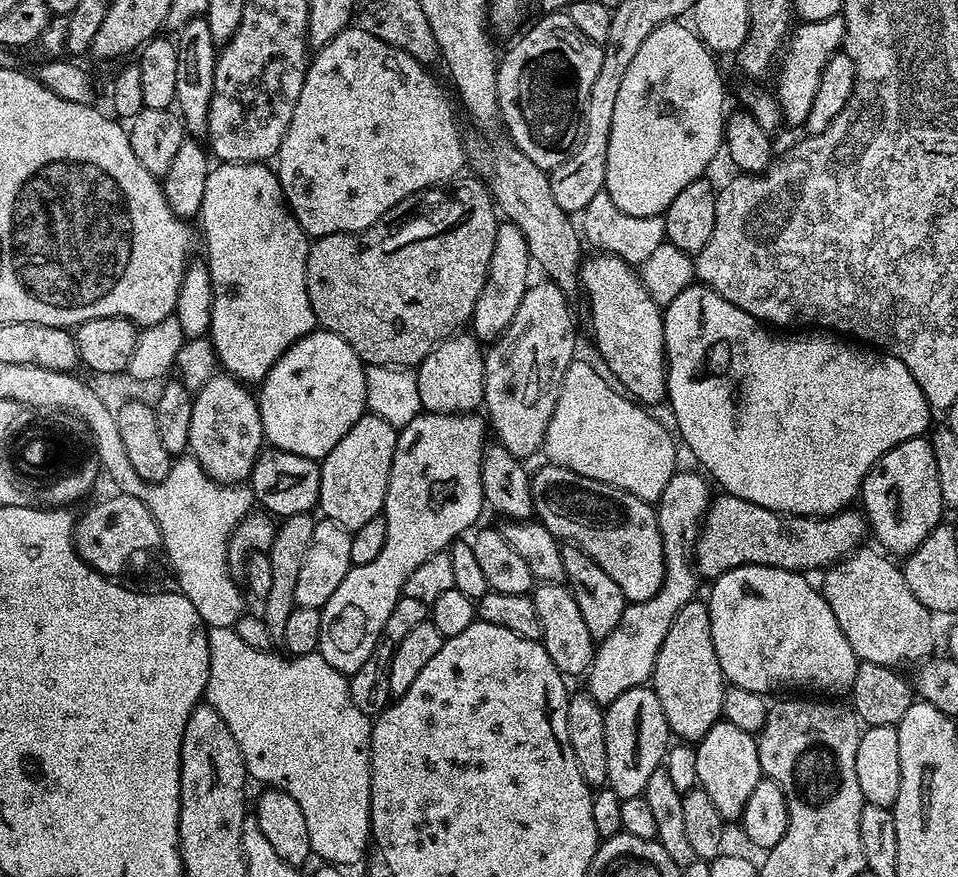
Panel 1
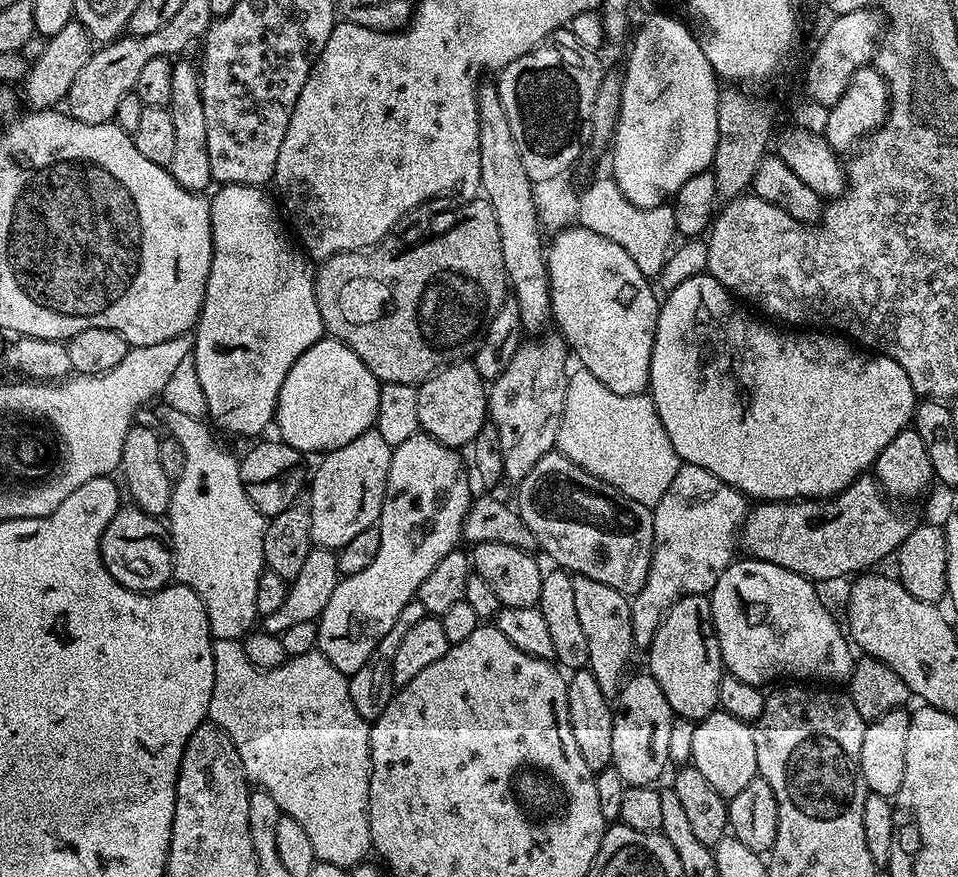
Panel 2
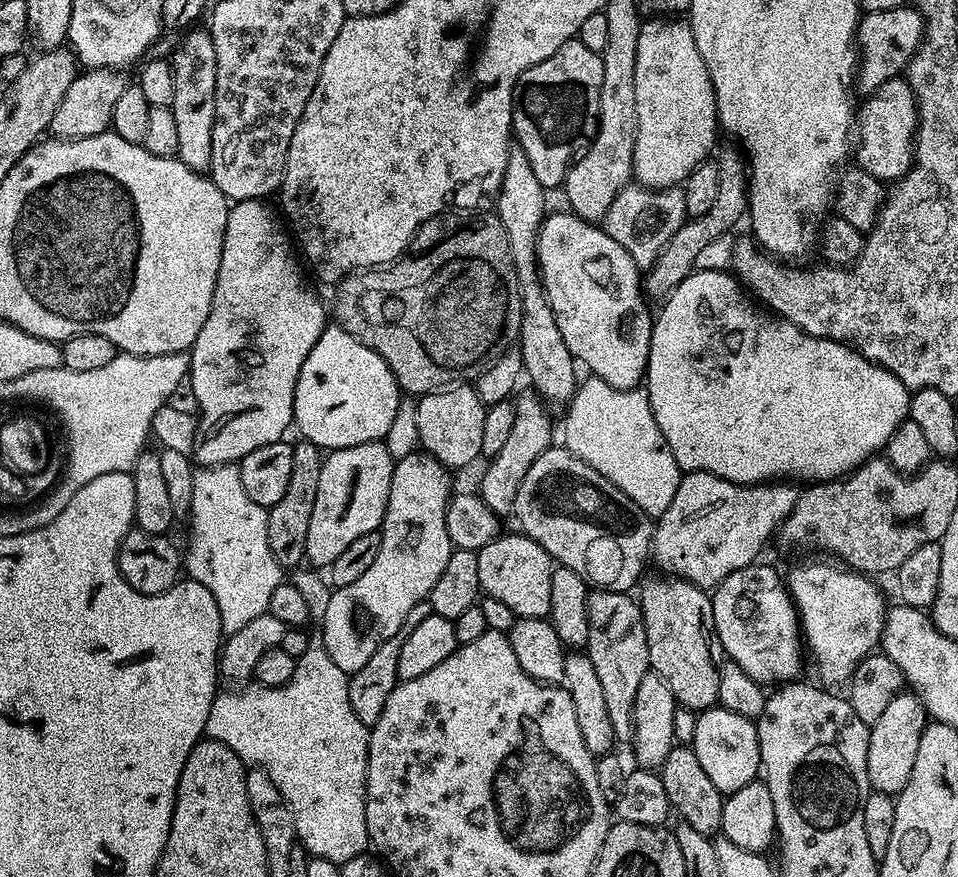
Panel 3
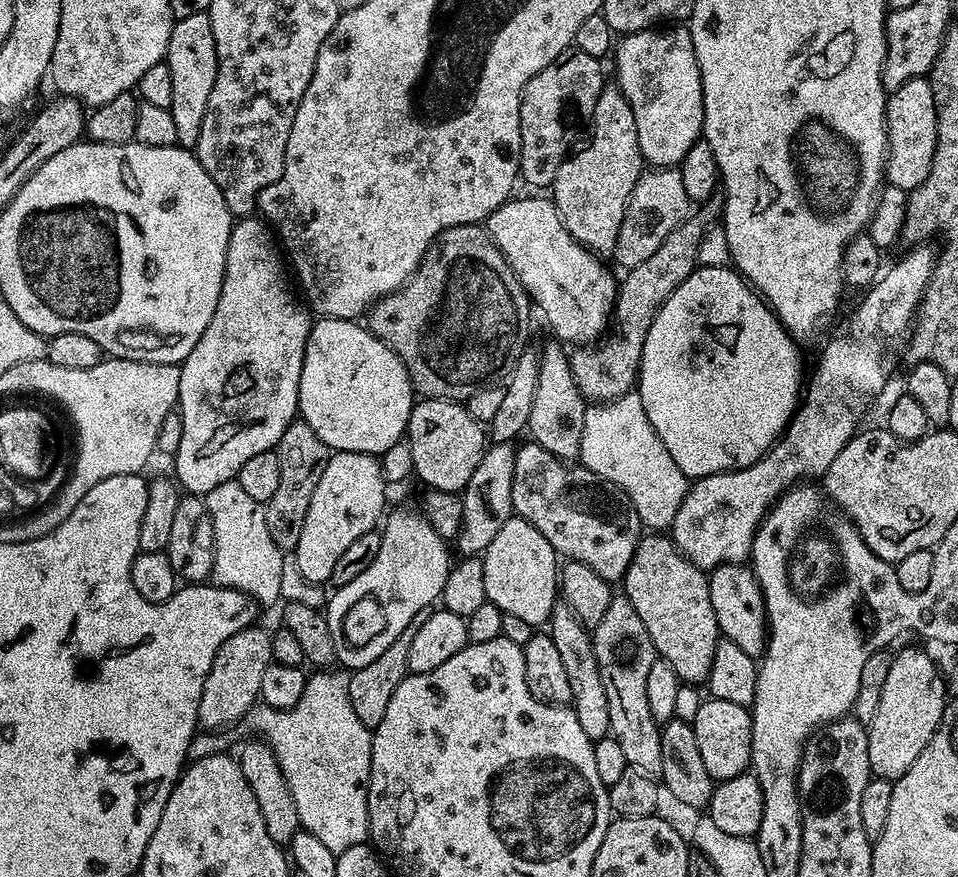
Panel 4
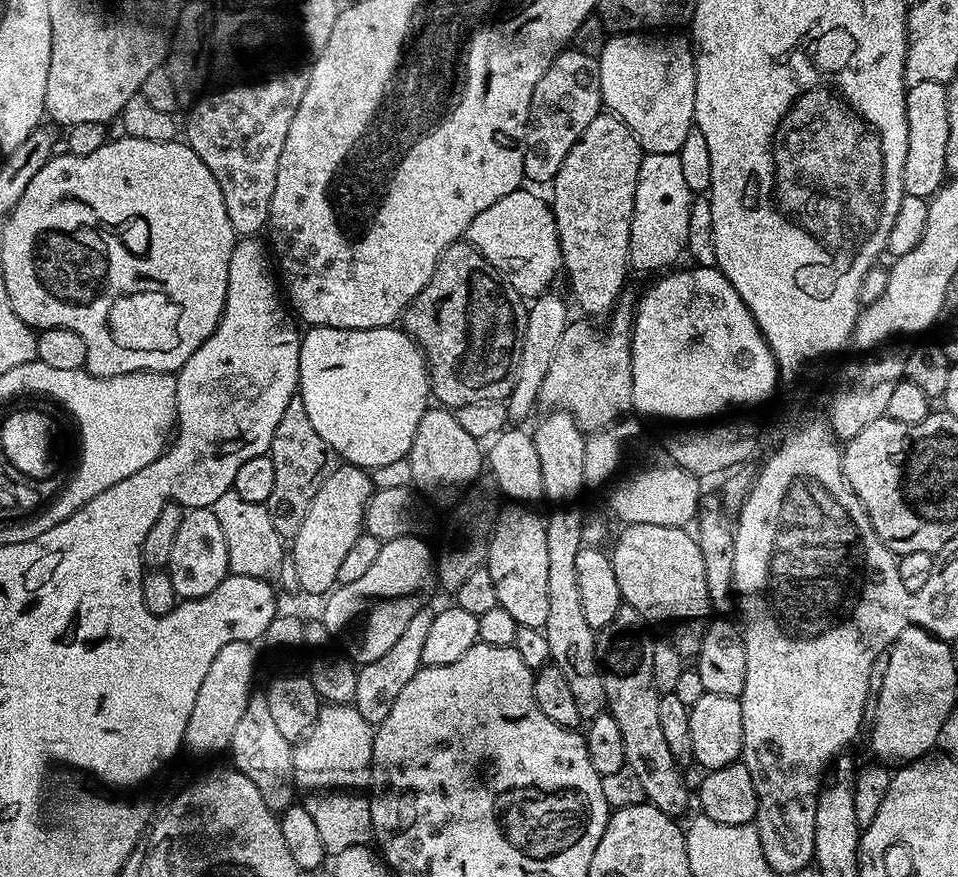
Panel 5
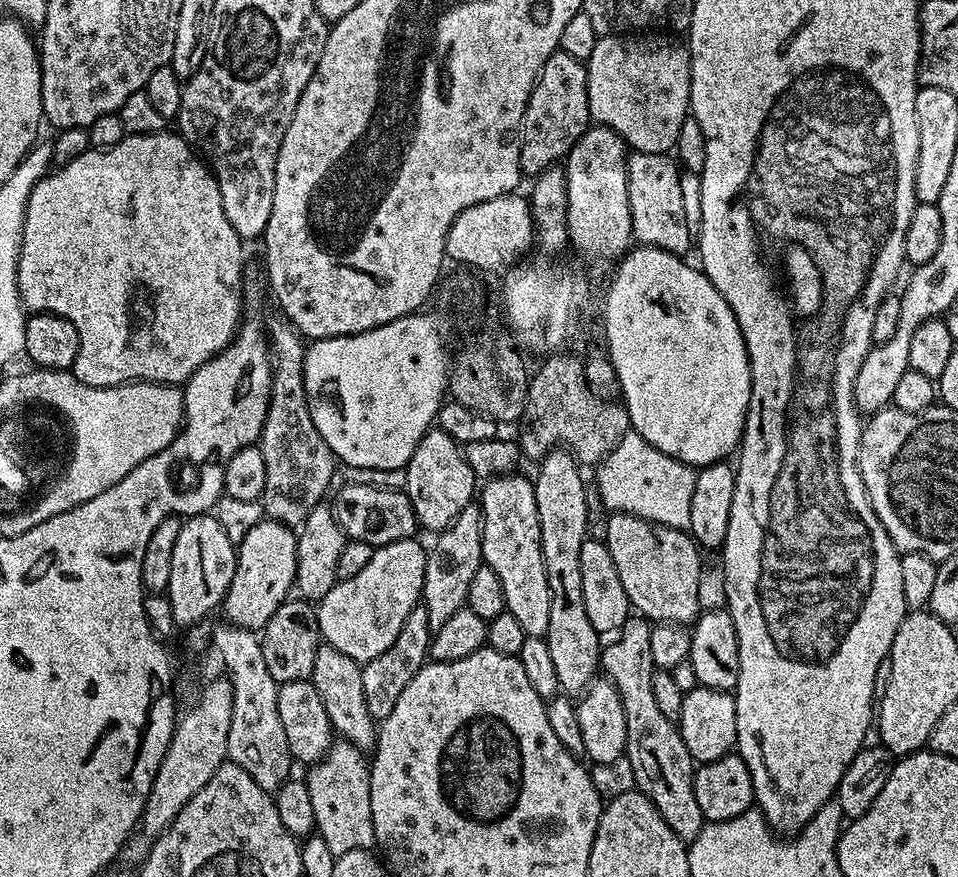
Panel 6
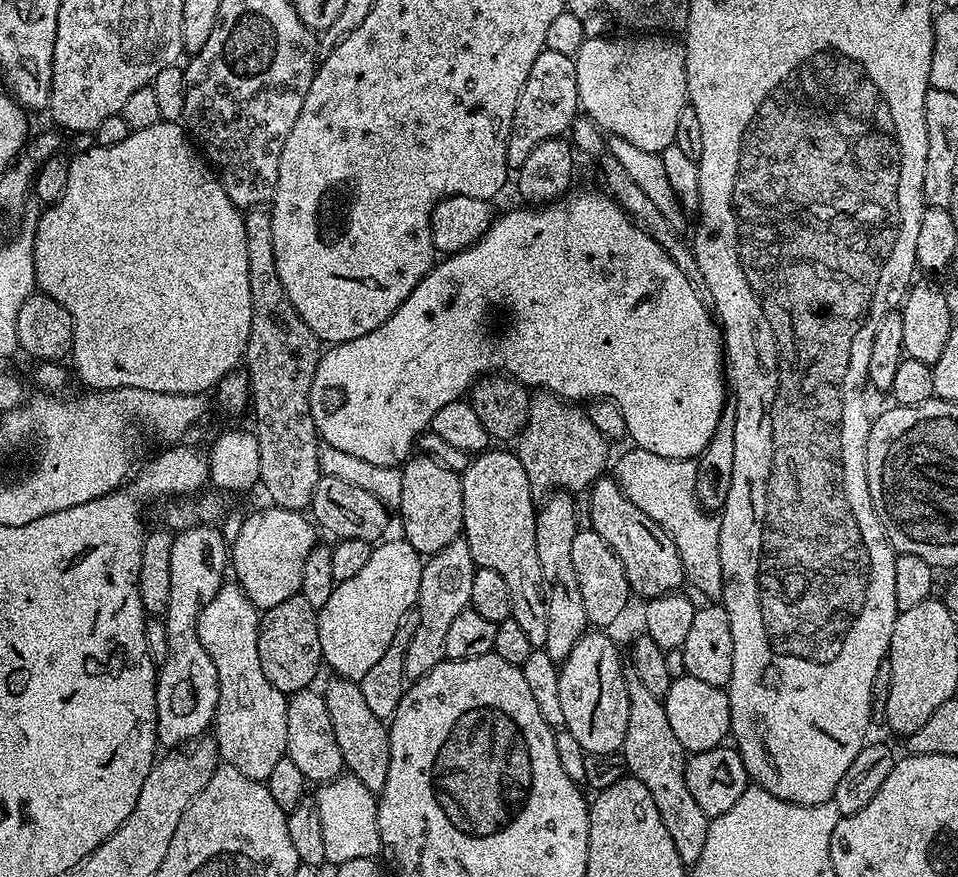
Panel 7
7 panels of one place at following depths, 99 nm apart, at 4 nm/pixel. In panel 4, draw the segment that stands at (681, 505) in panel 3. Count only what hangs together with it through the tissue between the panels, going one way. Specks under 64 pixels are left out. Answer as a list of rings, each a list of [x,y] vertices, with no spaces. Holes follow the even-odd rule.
[[[928,246],[909,247],[912,249],[861,295],[865,296],[861,298],[856,313],[849,318],[848,329],[825,346],[812,381],[809,384],[807,381],[802,403],[792,415],[792,421],[788,423],[783,434],[768,447],[764,456],[758,458],[758,462],[733,472],[719,472],[699,477],[689,487],[686,498],[682,498],[682,506],[678,506],[678,514],[674,514],[670,535],[676,549],[687,560],[694,562],[694,566],[711,570],[723,564],[744,564],[751,557],[756,531],[764,521],[768,509],[797,482],[812,482],[823,477],[824,472],[830,470],[830,462],[838,458],[842,446],[846,446],[846,442],[850,442],[856,435],[856,423],[859,422],[868,399],[878,395],[884,388],[884,359],[900,339],[901,343],[909,335],[916,312],[920,308],[920,299],[924,296],[926,286],[932,277],[937,253],[924,247]]]

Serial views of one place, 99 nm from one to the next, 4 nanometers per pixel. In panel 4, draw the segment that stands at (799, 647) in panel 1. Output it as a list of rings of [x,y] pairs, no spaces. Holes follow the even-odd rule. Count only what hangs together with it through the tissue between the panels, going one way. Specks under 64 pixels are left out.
[[[723,564],[711,569],[708,576],[710,602],[718,618],[720,635],[725,640],[735,642],[746,654],[759,657],[763,653],[768,634],[768,615],[764,612],[764,596],[760,593],[760,583],[751,567],[744,564]]]

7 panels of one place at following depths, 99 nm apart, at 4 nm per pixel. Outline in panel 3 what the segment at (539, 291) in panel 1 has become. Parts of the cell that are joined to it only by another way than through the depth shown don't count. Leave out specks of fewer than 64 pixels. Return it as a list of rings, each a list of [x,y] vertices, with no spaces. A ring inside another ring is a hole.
[[[531,390],[522,392],[515,397],[513,403],[514,422],[510,434],[507,435],[502,450],[490,460],[489,468],[480,476],[478,494],[482,502],[486,502],[486,506],[490,506],[490,510],[494,510],[497,514],[512,512],[518,486],[522,486],[522,478],[526,478],[526,470],[530,470],[530,466],[534,466],[534,458],[538,458],[538,454],[545,452],[553,443],[549,409],[535,392]]]

